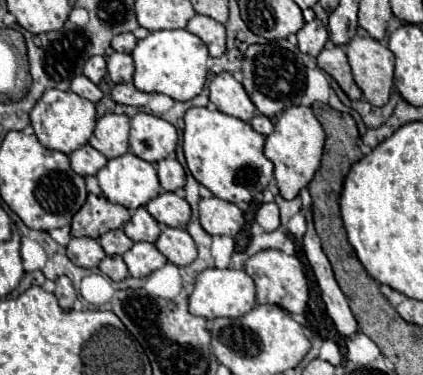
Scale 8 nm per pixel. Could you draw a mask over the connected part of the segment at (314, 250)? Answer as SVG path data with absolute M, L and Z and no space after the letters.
M311 215L307 217L307 233L303 237L303 249L305 249L305 255L315 271L315 277L317 277L317 283L321 287L321 297L325 301L325 309L327 309L327 315L333 319L337 331L343 335L343 337L353 337L357 331L359 331L359 325L349 309L349 303L347 303L347 297L341 293L335 277L333 277L333 271L331 271L331 265L321 249L321 243L319 243L319 237L313 229L313 219Z

